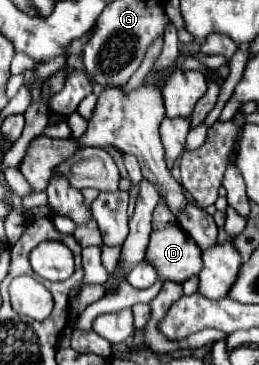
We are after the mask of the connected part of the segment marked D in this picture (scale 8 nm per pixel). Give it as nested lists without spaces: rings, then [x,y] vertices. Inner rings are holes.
[[[158,203],[158,207],[154,209],[152,235],[146,249],[146,261],[158,269],[160,279],[168,279],[176,283],[184,283],[186,279],[198,275],[198,271],[202,269],[202,251],[198,251],[194,239],[190,239],[186,231],[182,231],[180,223],[164,203]]]

